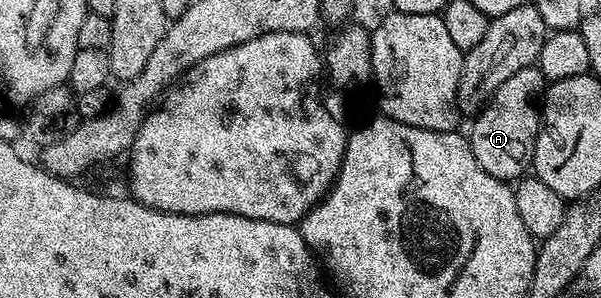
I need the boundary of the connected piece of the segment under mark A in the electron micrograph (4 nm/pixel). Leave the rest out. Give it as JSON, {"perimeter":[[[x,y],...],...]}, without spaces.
{"perimeter":[[[535,65],[522,68],[494,92],[488,105],[475,115],[470,133],[472,151],[490,176],[516,180],[529,173],[542,121],[541,102],[546,80]]]}

